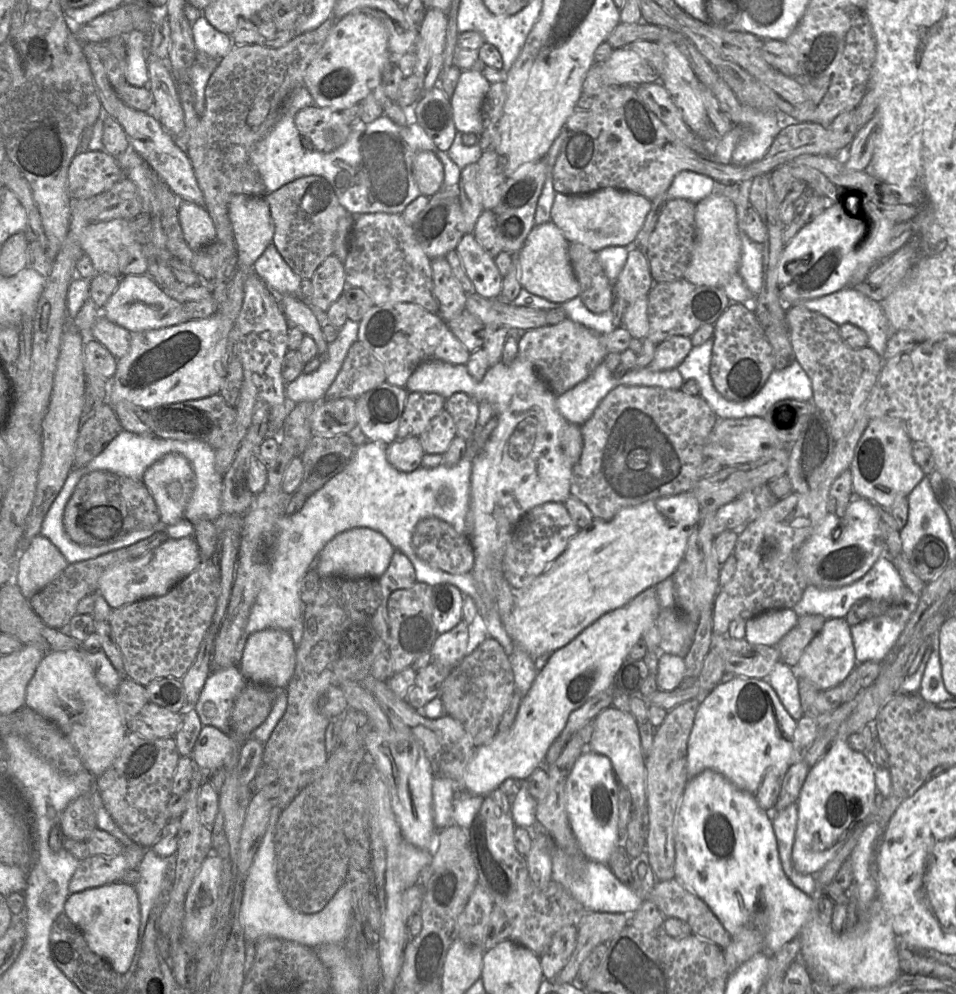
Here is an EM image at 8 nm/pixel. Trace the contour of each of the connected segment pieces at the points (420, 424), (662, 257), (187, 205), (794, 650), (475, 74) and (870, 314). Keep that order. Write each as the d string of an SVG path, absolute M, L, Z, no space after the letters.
M408 392L397 439L419 437L429 422L445 409L446 399L436 393Z
M685 199L669 200L662 209L645 252L654 284L684 278L696 239L695 211L696 204Z
M179 199L178 217L184 240L193 252L214 241L214 223L202 205Z
M817 614L799 617L797 624L776 645L780 661L790 667L796 666L804 650L821 631L826 620Z
M462 71L450 98L454 123L461 133L481 135L483 124L481 108L491 83L478 71Z
M846 287L838 292L826 296L801 301L794 306L803 306L810 311L820 313L838 326L850 323L861 328L867 334L867 346L871 347L881 358L884 355L887 341L892 330L883 311L881 302L865 296L861 292L857 291L855 287Z

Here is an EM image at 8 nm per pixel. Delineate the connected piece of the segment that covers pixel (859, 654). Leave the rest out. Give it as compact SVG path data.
M878 616L851 627L857 664L882 662L895 646L906 622Z

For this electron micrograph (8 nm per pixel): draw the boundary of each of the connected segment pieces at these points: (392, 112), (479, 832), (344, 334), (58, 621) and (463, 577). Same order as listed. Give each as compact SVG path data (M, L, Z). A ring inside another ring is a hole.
M352 13L336 20L322 48L306 70L304 85L312 95L314 104L319 107L342 112L373 96L382 105L384 115L395 123L416 123L413 108L403 109L384 92L382 75L390 61L388 33L384 24L365 13Z
M496 788L483 797L481 807L475 816L468 834L470 849L478 873L478 885L490 896L493 904L500 907L511 926L511 941L541 955L550 945L553 936L565 926L577 926L586 914L583 906L558 883L553 880L546 887L539 888L529 877L526 858L520 855L514 845L515 824L512 817L510 800L501 788Z
M347 319L339 330L337 338L327 348L327 357L320 367L312 373L302 373L294 381L286 384L286 396L290 404L303 401L319 403L338 372L351 345L357 341L359 322Z
M164 531L157 532L151 537L125 548L112 551L96 558L69 564L52 582L28 599L28 602L33 611L48 627L53 629L65 628L71 618L77 614L79 601L98 590L99 578L108 568L121 562L139 558L167 539L167 535Z
M371 441L357 446L346 467L340 473L332 477L321 489L307 497L305 504L299 512L291 516L283 515L277 520L276 545L269 551L269 579L258 593L252 605L245 630L237 643L234 653L235 663L238 664L241 661L244 647L249 636L267 628L278 628L290 631L293 642L297 648L303 635L303 611L307 605L301 601L299 596L299 585L302 578L311 568L314 558L318 556L331 539L346 530L358 527L371 528L383 534L395 550L403 553L411 561L415 569L417 582L426 583L433 587L443 583L455 585L465 596L474 599L479 614L483 619L492 607L496 607L506 633L511 633L512 612L515 606L514 593L518 595L520 591L513 590L508 584L503 576L501 568L499 568L498 572L495 572L495 599L482 591L479 584L474 579L472 572L466 574L450 574L441 569L433 568L416 555L412 545L412 537L416 525L427 518L443 520L449 523L457 532L466 534L468 537L472 461L465 455L460 462L453 467L447 467L444 464L440 464L435 468L424 468L421 466L412 472L405 473L398 471L396 468L393 469L389 465L382 465L380 462L385 461L382 460L381 453L376 450L374 451L374 449L380 450L376 443Z

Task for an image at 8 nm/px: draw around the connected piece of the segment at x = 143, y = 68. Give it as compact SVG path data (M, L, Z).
M133 30L126 35L127 64L125 80L135 87L147 87L149 82L145 39L145 33L138 30Z

